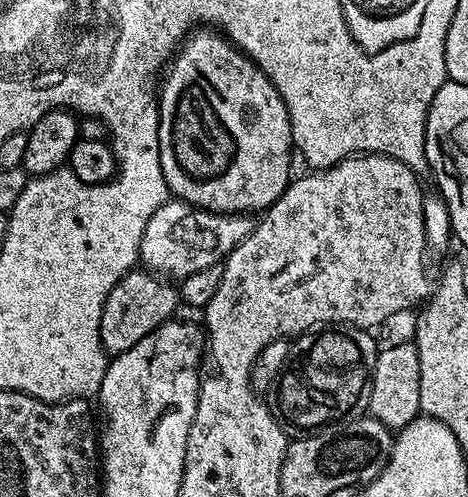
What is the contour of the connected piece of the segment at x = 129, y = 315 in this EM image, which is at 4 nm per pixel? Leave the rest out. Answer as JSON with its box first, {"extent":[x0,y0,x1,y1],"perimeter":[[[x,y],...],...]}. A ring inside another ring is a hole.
{"extent":[99,268,181,356],"perimeter":[[[136,268],[126,274],[109,292],[105,300],[105,308],[101,312],[99,335],[101,344],[108,355],[114,356],[133,348],[137,340],[149,336],[163,323],[172,321],[175,305],[180,305],[181,299],[176,287],[170,281],[156,276],[146,269]]]}

